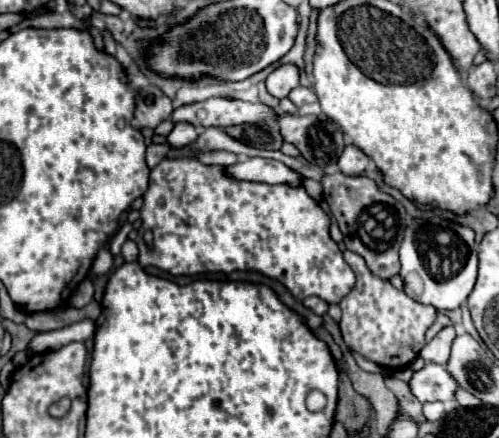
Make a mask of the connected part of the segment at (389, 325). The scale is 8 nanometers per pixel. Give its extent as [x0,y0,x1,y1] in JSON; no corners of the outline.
[340,251,436,369]

